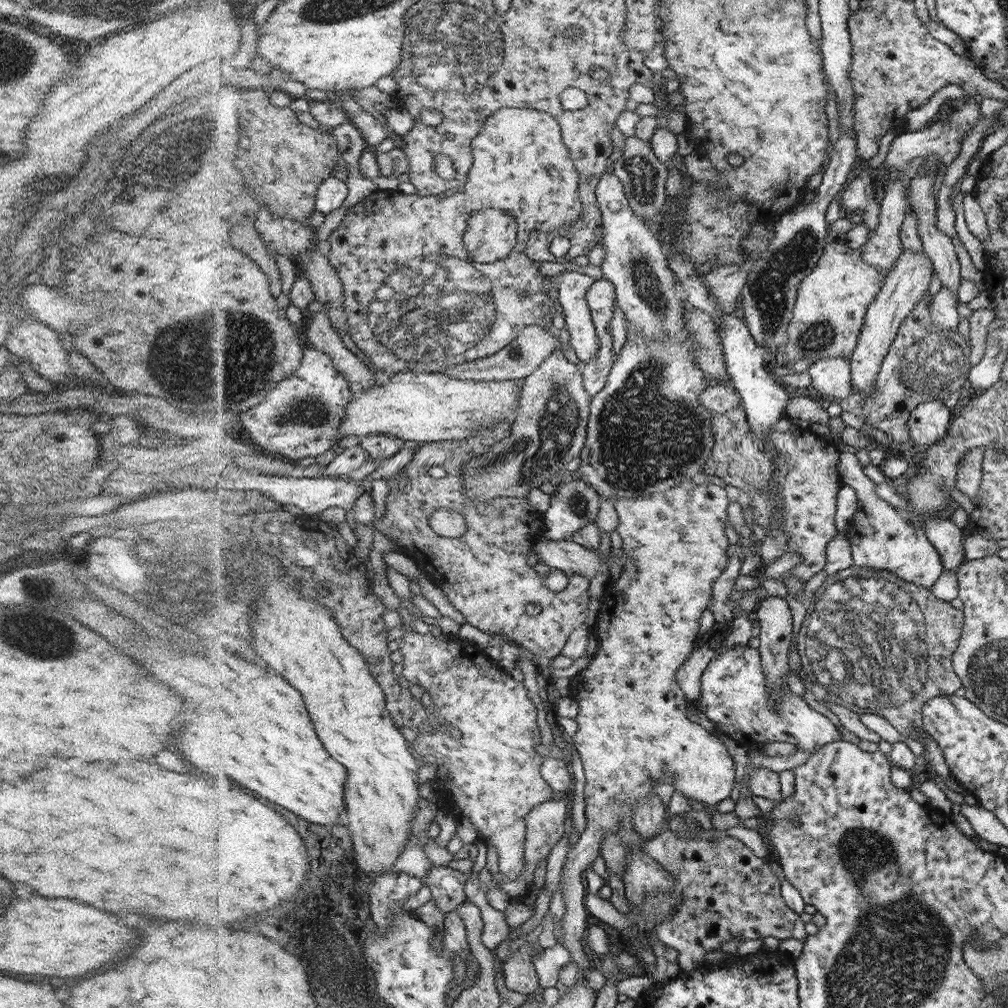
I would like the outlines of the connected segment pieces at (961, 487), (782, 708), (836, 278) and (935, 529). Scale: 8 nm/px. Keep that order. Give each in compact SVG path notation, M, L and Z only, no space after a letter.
M974 447L968 450L964 458L958 462L955 488L971 501L978 496L984 453L984 448Z
M748 644L728 647L728 651L722 655L718 655L716 658L714 656L701 676L701 689L702 694L700 701L696 702L697 707L706 714L709 720L714 721L718 728L722 729L722 732L725 732L728 737L738 740L742 745L750 744L747 746L754 747L770 744L770 742L786 742L793 744L797 749L806 750L809 755L824 747L825 744L841 740L841 734L830 718L814 708L810 708L803 698L796 696L790 690L790 687L776 700L776 709L768 708L770 698L767 693L767 676L763 673L761 652L749 647Z
M844 239L826 242L816 266L802 279L798 285L797 297L793 308L793 317L788 327L787 343L778 354L777 361L782 365L791 366L801 358L808 358L810 364L828 357L844 357L851 362L851 358L870 303L873 303L884 287L885 276L874 265L870 265L861 256L860 249L849 248Z
M934 513L923 518L923 528L928 540L940 554L942 572L958 570L965 562L964 531L954 521Z

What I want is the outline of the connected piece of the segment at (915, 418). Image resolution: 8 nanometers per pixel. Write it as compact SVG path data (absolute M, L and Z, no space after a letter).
M942 398L930 400L911 412L908 419L911 444L933 446L946 438L952 414L945 401Z

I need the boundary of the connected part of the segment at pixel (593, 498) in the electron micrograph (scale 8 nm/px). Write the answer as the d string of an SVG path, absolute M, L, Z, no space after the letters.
M567 476L551 494L550 505L543 512L543 536L566 539L580 527L594 523L600 508L599 496L582 479Z

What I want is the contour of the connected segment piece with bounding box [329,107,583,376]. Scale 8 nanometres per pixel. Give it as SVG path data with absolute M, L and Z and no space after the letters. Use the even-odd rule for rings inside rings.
M504 107L486 118L485 123L482 125L482 130L477 137L473 138L472 151L474 152L473 167L469 170L467 183L462 191L449 198L442 198L441 195L427 197L420 194L404 194L398 190L380 190L365 198L357 206L350 208L348 218L344 220L342 227L332 233L330 238L332 249L329 259L345 284L345 309L351 326L350 336L366 356L372 360L372 364L380 371L391 373L390 376L410 370L417 373L441 372L439 367L444 364L451 364L452 362L460 361L460 359L475 361L492 356L511 342L514 342L523 328L533 324L539 324L543 328L554 329L552 318L554 318L554 313L557 312L559 307L552 301L548 293L542 291L542 287L548 283L545 280L545 276L540 273L540 263L533 261L527 256L526 243L529 236L534 232L544 230L546 233L558 233L558 230L566 229L568 225L578 224L578 219L583 216L583 202L579 192L581 178L575 167L571 152L565 144L560 122L551 114L542 111ZM481 208L501 208L516 217L519 225L517 241L510 254L491 263L480 263L471 259L469 251L463 245L463 236L469 219L475 210L480 210ZM519 290L523 290L528 295L523 296L518 293Z

